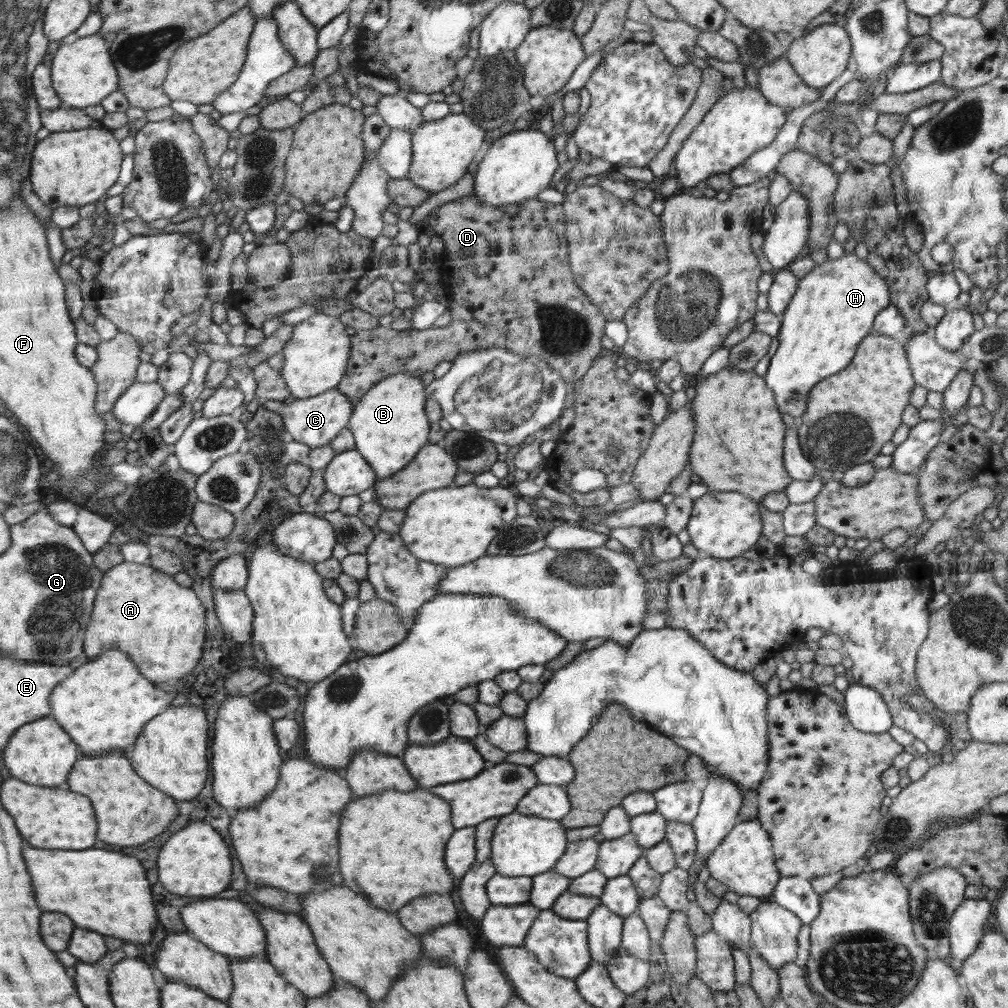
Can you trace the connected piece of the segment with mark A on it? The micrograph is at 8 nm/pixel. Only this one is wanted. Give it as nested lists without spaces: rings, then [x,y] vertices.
[[[128,562],[112,568],[105,574],[104,584],[100,588],[100,600],[96,602],[96,612],[92,618],[92,628],[88,628],[88,644],[86,654],[96,658],[112,648],[120,648],[132,654],[138,668],[144,670],[144,676],[154,680],[157,684],[166,682],[172,684],[184,679],[200,665],[204,648],[208,642],[206,637],[206,608],[199,593],[193,587],[182,586],[174,580],[174,576],[150,563],[140,564]]]

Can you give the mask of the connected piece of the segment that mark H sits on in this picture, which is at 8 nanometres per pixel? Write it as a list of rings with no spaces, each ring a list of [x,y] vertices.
[[[845,252],[844,256],[817,264],[814,270],[810,270],[801,278],[791,302],[782,314],[782,325],[777,335],[778,350],[772,356],[770,367],[764,377],[766,383],[774,390],[775,402],[780,404],[780,412],[790,414],[799,421],[807,410],[812,388],[830,374],[844,370],[852,362],[856,348],[870,334],[876,315],[890,304],[891,290],[887,281],[882,280],[866,262],[862,262],[862,259],[852,252]]]

